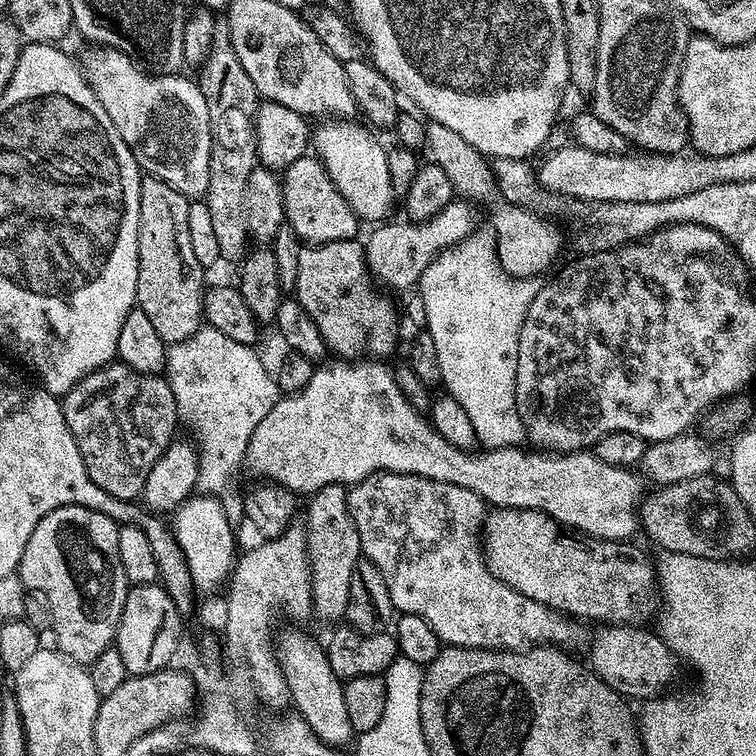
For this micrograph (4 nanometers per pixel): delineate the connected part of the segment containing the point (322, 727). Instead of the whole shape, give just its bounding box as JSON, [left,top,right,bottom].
[278,632,354,746]

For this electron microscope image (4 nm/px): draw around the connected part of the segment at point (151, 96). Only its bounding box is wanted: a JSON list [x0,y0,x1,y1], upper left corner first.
[82,46,212,198]

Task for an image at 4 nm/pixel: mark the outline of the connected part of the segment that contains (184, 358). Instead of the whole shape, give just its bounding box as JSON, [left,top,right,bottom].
[166,326,282,503]

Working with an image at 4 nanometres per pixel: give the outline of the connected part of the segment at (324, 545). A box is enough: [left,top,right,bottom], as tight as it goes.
[302,484,362,622]

